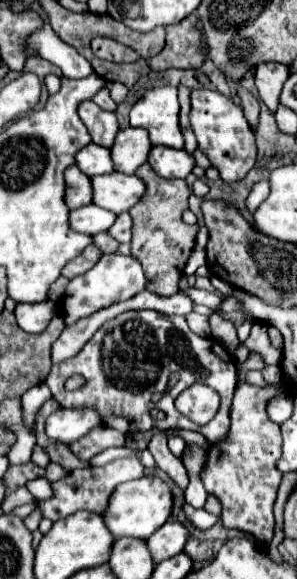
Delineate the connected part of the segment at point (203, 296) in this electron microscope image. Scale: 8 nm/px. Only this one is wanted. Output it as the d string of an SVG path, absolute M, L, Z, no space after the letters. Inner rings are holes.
M188 289L186 291L190 297L192 297L192 301L194 303L200 303L200 305L208 305L210 309L214 309L214 311L218 311L220 309L220 297L216 297L214 293L206 293L206 291L198 291L198 289Z

